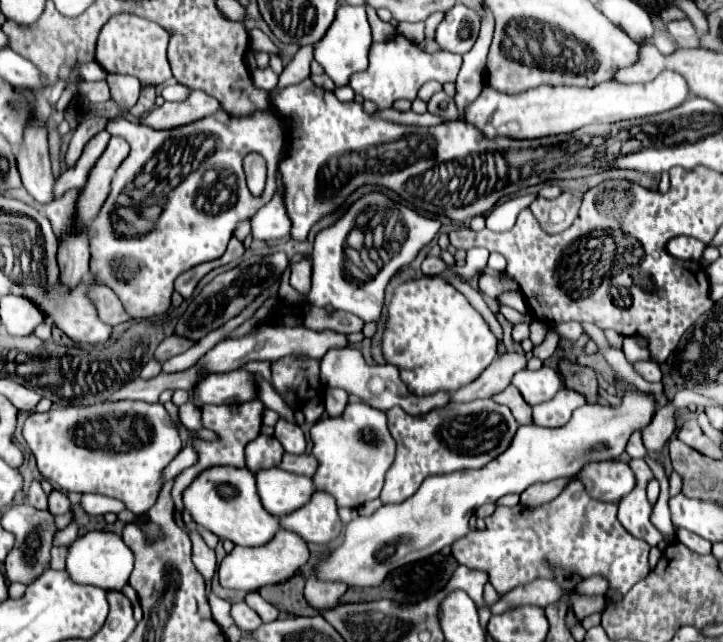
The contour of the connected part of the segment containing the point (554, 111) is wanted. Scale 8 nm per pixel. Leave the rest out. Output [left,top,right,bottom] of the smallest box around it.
[462,72,690,140]

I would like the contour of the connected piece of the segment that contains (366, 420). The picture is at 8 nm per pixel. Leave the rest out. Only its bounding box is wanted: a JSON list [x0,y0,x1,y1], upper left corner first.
[310,402,396,508]

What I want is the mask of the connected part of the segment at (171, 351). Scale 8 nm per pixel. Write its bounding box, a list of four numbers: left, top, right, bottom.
[154,336,194,362]

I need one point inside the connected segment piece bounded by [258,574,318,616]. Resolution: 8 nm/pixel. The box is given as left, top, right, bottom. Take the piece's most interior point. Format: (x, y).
(288, 596)

